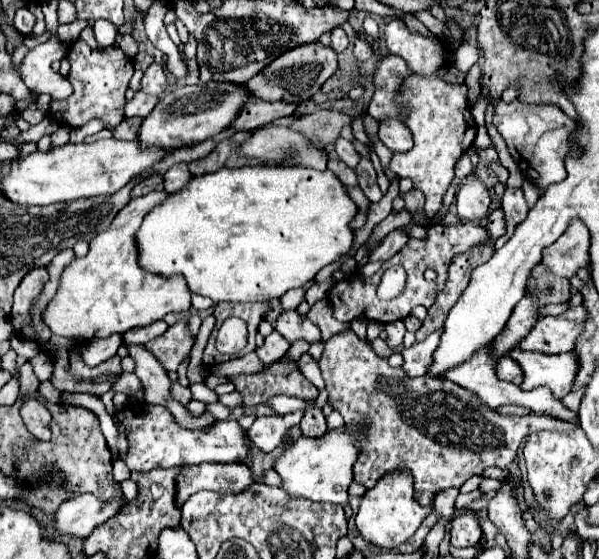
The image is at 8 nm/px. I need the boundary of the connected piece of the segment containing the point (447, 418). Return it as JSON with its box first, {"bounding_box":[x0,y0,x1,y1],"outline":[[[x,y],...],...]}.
{"bounding_box":[319,329,579,493],"outline":[[[351,329],[341,331],[339,335],[331,337],[325,343],[325,351],[319,359],[321,375],[325,379],[325,387],[329,391],[329,401],[333,409],[337,409],[347,425],[355,423],[367,423],[369,429],[363,435],[361,441],[361,457],[355,463],[355,481],[371,489],[377,479],[381,479],[385,473],[395,469],[409,469],[415,479],[417,491],[431,491],[439,493],[449,487],[461,487],[469,477],[481,475],[487,467],[495,465],[501,469],[507,469],[515,453],[521,445],[521,441],[533,433],[539,431],[571,431],[579,429],[579,425],[569,425],[559,419],[551,419],[545,415],[499,415],[497,411],[489,409],[475,397],[475,393],[463,389],[461,385],[455,385],[447,379],[433,379],[433,377],[407,377],[403,369],[393,369],[387,359],[379,357],[373,347],[359,339]]]}

